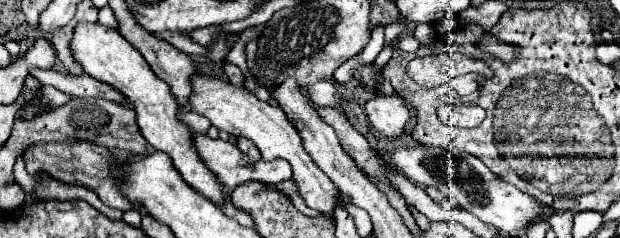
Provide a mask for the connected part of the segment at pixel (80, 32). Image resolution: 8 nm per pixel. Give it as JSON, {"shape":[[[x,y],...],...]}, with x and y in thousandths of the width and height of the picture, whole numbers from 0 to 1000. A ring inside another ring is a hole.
{"shape":[[[134,97],[134,105],[121,113],[115,206],[118,206],[121,256],[134,273],[137,307],[185,366],[208,424],[215,424],[215,458],[221,475],[221,525],[224,525],[231,576],[237,584],[237,601],[247,626],[269,643],[279,668],[282,710],[318,811],[337,828],[350,861],[360,861],[363,819],[350,769],[350,744],[331,702],[331,685],[318,660],[318,634],[308,609],[311,550],[285,500],[285,475],[292,458],[289,458],[282,408],[276,399],[273,366],[263,357],[256,340],[256,324],[244,298],[244,282],[237,273],[231,231],[221,223],[221,206],[198,147],[192,147],[185,122],[176,122],[163,97],[153,97],[153,105]]]}

